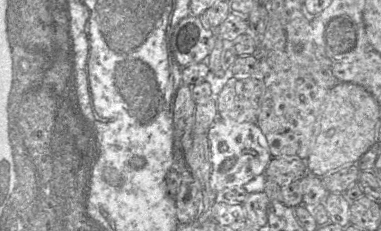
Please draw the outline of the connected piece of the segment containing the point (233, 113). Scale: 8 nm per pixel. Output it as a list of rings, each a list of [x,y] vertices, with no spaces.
[[[261,72],[230,77],[218,96],[218,118],[257,123],[263,92]]]

